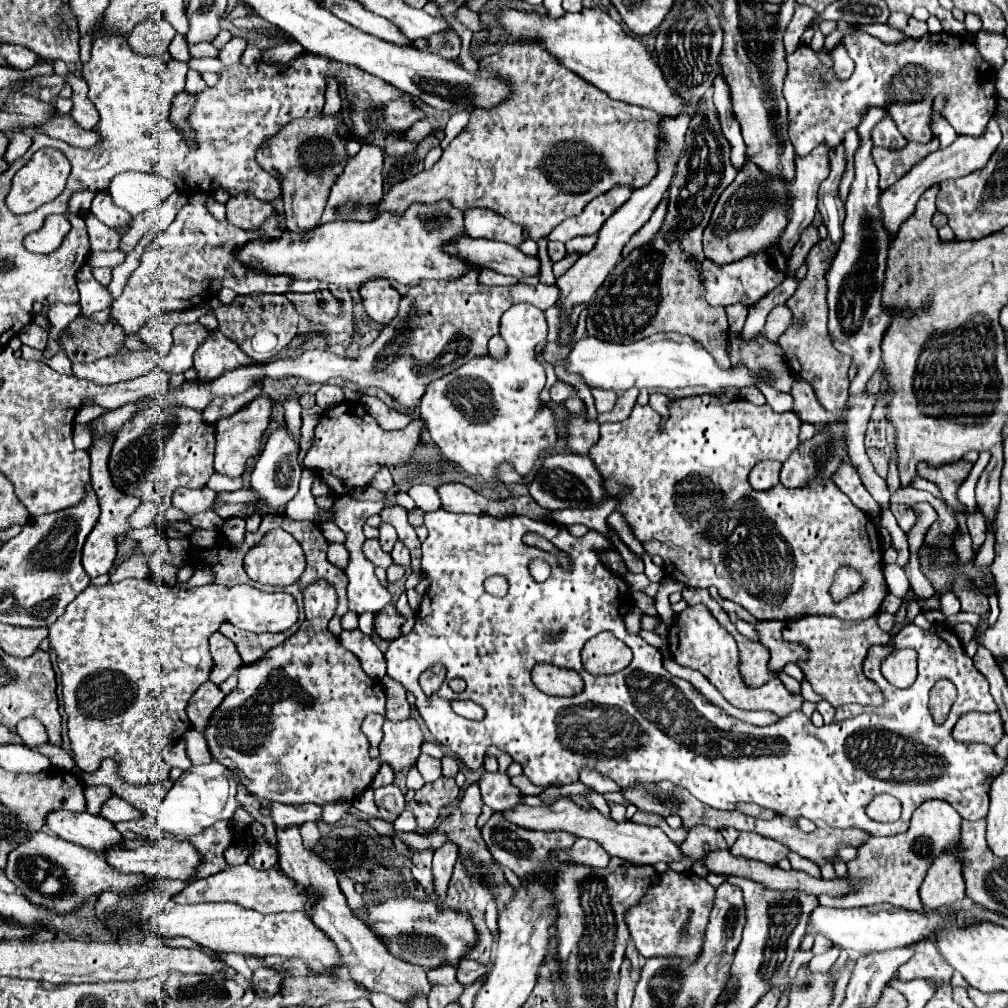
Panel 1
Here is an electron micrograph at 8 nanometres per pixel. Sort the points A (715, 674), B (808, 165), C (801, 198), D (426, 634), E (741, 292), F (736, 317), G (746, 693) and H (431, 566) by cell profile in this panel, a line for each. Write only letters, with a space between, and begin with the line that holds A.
A G
B C
D H
E
F

